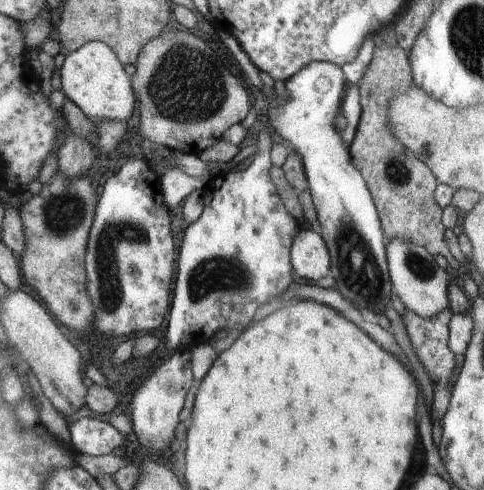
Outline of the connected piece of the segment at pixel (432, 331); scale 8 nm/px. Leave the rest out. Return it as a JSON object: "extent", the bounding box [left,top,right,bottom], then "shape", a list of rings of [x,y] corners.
{"extent":[401,309,457,424],"shape":[[[408,309],[401,316],[414,352],[416,352],[422,366],[424,366],[433,382],[433,400],[431,403],[431,420],[433,424],[446,414],[452,398],[451,377],[457,368],[457,356],[449,347],[449,324],[453,316],[451,309],[444,309],[429,317],[421,317]]]}

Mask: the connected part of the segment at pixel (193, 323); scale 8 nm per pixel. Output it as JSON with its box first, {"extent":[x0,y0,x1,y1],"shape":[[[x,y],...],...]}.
{"extent":[165,132,301,353],"shape":[[[253,132],[252,137],[257,137],[255,143],[258,151],[248,168],[221,173],[208,180],[202,214],[196,222],[186,227],[178,252],[174,298],[166,328],[165,341],[171,353],[206,343],[218,330],[228,328],[231,331],[236,328],[243,331],[253,323],[254,313],[262,304],[281,297],[293,283],[290,249],[295,236],[300,232],[301,222],[286,210],[272,180],[271,150],[276,137],[272,132],[264,132]]]}

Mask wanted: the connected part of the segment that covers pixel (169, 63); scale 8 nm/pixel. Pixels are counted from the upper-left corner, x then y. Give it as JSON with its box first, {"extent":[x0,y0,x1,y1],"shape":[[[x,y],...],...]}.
{"extent":[130,29,252,154],"shape":[[[167,29],[150,39],[139,52],[136,72],[130,82],[140,110],[139,134],[172,151],[186,154],[210,150],[233,124],[241,123],[252,108],[252,97],[245,85],[223,65],[204,39],[184,30]]]}

